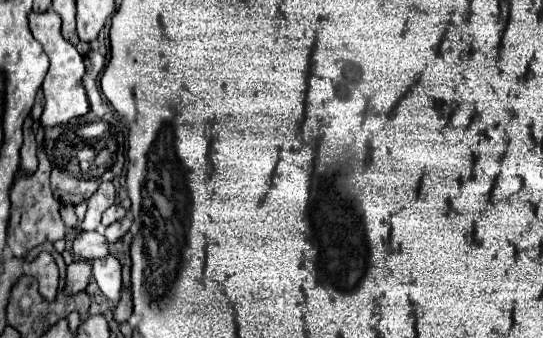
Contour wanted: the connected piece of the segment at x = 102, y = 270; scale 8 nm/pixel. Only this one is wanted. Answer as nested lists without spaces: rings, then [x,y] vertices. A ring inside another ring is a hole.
[[[108,255],[96,261],[90,261],[92,265],[92,273],[94,279],[100,287],[100,291],[110,299],[110,301],[118,301],[120,299],[120,289],[122,289],[122,279],[120,279],[120,263],[116,257]]]

